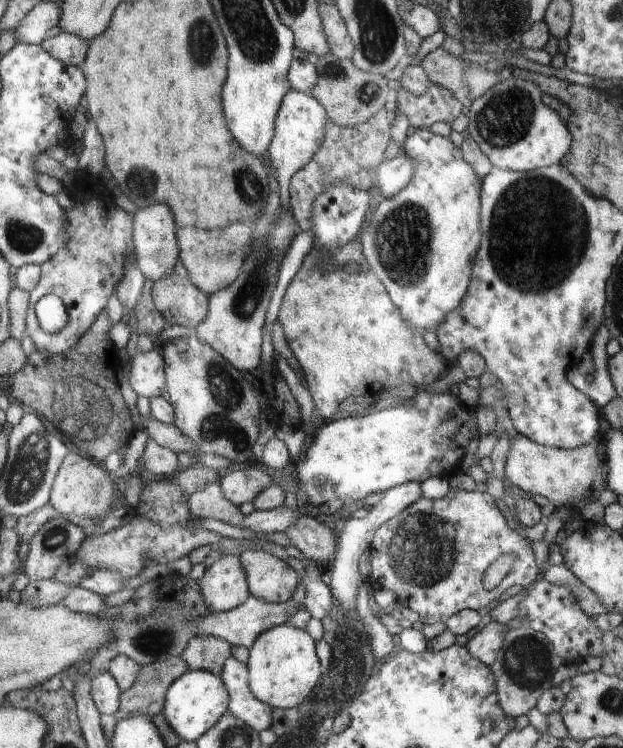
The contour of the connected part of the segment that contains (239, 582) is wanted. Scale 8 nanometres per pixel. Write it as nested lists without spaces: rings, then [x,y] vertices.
[[[222,554],[202,576],[202,596],[208,608],[219,613],[232,611],[245,603],[251,593],[248,592],[246,577],[239,555]]]

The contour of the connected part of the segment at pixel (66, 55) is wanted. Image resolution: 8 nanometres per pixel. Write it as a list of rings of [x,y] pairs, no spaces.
[[[62,31],[58,36],[54,36],[54,38],[48,37],[42,44],[46,52],[57,57],[64,64],[80,68],[86,66],[90,45],[81,36],[76,36],[76,34],[70,34],[70,32],[66,31]]]

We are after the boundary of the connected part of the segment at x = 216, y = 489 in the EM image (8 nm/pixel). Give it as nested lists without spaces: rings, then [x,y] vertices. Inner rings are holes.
[[[208,484],[190,497],[190,508],[194,516],[222,520],[226,524],[242,527],[245,515],[239,507],[229,501],[220,484]]]

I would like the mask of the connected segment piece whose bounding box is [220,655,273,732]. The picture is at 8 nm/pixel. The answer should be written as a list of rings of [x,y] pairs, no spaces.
[[[231,655],[226,660],[220,677],[229,689],[228,712],[241,718],[258,732],[270,729],[273,724],[273,708],[253,695],[249,687],[248,665]]]

